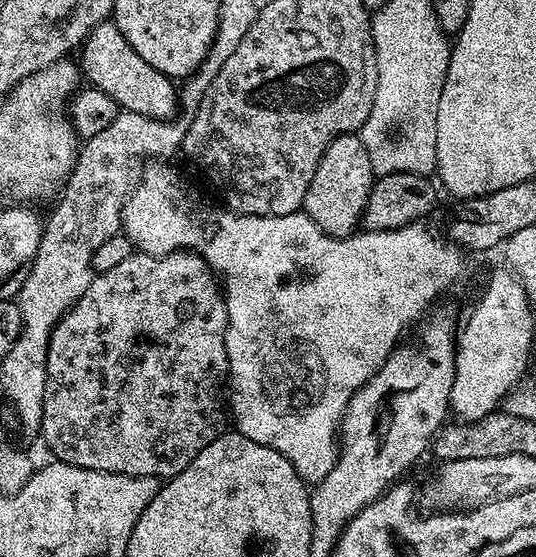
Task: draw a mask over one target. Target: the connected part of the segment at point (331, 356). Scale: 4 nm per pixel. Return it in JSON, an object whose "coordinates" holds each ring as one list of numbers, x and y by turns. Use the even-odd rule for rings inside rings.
{"coordinates":[[153,161,148,164,142,170,139,182,134,186,130,196,125,201,125,208,121,214,121,225,123,228,123,233,130,239,134,245,134,248,140,254,143,255,170,255,172,251,193,251,197,255,203,257,203,261,207,261,207,265,219,276,219,282,221,285,221,290,225,297,225,304,227,305,227,333,225,334,225,344,227,345,227,361,229,362,229,378,227,380,227,411,235,422,235,430,243,437,251,437,251,441,259,441,259,445,267,445,267,449,275,449,275,453,283,453,283,457,287,457,287,461,291,461,291,465,295,465,295,473,299,473,299,477,307,485,316,485,323,481,323,477,327,477,327,473,331,473,331,469,335,465,337,460,337,452,339,450,339,443,335,436,338,434,341,418,345,415,345,410,347,405,351,401,353,394,357,392,360,387,365,384,366,381,370,379,372,375,377,374,377,370,380,369,382,365,389,360,389,355,392,351,397,350,399,344,402,342,401,334,408,329,409,323,416,324,418,320,422,318,438,302,437,299,457,278,461,275,461,270,464,269,465,263,461,260,461,255,463,255,462,248,458,247,452,239,446,237,444,234,441,235,437,231,432,231,431,228,425,227,424,222,412,223,406,227,401,227,398,231,366,231,362,230,360,233,354,233,348,235,346,239,336,239,331,237,327,233,323,233,319,229,319,225,315,225,315,221,311,221,311,217,301,211,293,211,289,215,240,215,238,211,230,211,224,206,218,205,218,207,208,207,187,184,181,180,181,175,173,167,168,167,168,162,165,161]]}

